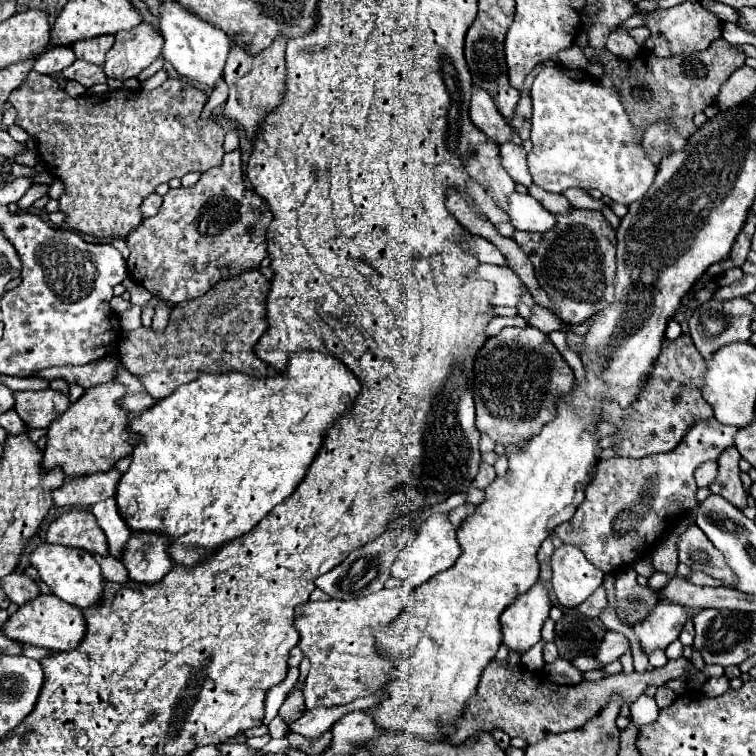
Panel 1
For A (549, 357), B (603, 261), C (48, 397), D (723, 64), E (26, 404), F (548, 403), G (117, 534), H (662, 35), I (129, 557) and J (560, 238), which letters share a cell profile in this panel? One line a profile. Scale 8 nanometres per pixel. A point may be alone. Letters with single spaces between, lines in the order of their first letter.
A F
B J
C E
D
G
H
I

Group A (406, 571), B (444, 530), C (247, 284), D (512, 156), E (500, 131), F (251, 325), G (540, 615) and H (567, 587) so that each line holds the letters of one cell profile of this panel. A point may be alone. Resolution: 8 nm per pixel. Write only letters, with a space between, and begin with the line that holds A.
A B
C F
D
E
G
H

